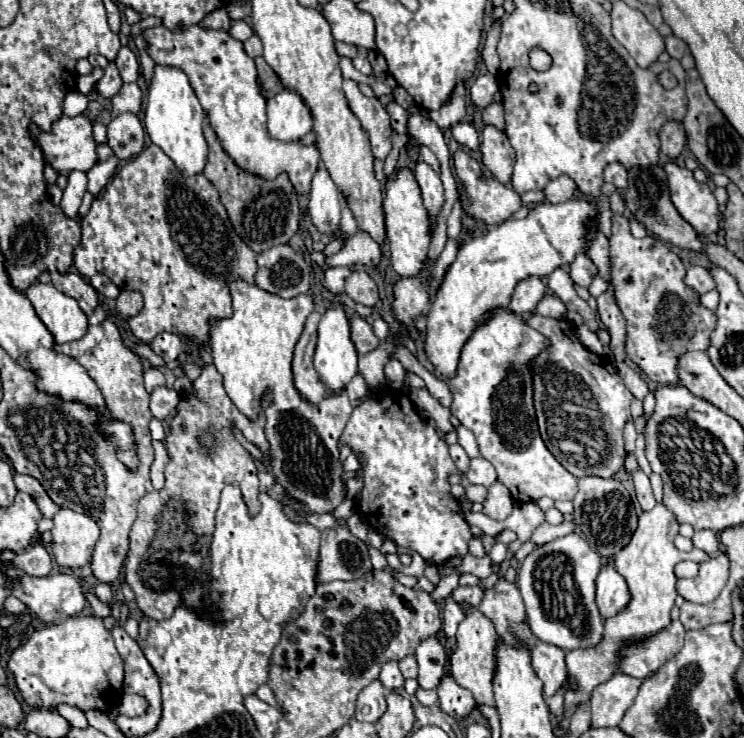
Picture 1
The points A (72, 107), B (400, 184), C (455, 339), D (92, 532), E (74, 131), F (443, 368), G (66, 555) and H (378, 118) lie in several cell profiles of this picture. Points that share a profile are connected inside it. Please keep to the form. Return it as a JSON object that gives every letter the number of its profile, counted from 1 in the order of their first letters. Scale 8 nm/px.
{"A":1,"B":2,"C":3,"D":4,"E":5,"F":3,"G":4,"H":6}

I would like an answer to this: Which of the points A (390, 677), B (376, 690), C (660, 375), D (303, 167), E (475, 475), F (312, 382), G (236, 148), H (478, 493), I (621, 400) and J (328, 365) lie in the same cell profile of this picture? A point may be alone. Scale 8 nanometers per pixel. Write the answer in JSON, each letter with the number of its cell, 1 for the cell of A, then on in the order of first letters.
{"A":1,"B":2,"C":3,"D":4,"E":5,"F":6,"G":4,"H":7,"I":8,"J":9}

